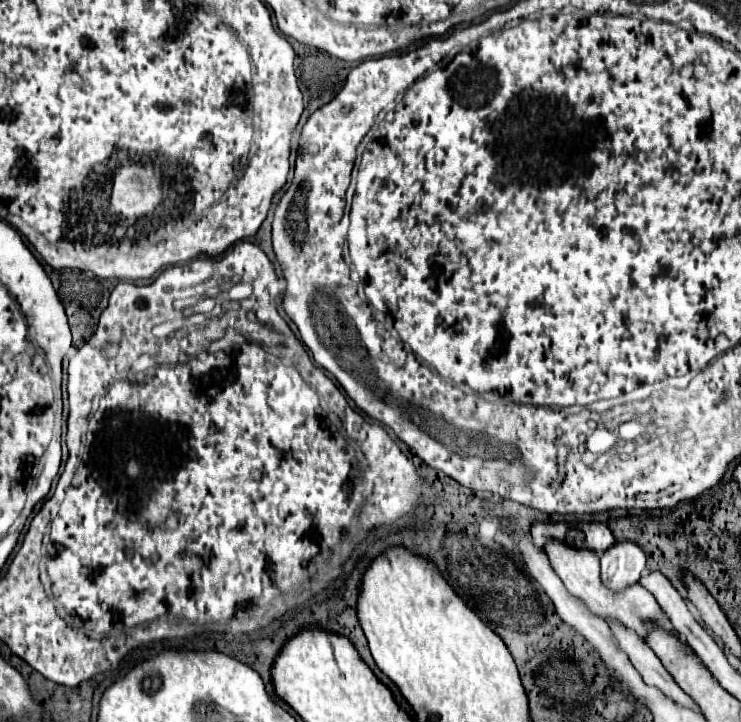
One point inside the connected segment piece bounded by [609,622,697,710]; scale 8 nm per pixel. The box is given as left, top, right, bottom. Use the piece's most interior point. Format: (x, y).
(642, 657)

